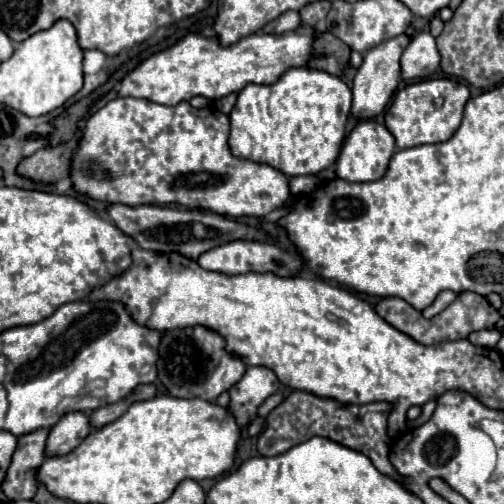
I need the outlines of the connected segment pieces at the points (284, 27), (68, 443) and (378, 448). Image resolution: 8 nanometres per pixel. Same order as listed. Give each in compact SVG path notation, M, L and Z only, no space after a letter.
M284 12L282 16L278 16L276 20L267 24L263 28L263 32L267 34L290 32L290 30L296 30L298 26L300 26L300 14L298 12Z
M68 412L50 428L46 448L44 448L44 456L68 454L88 434L90 434L88 414L84 414L84 412Z
M294 390L280 406L276 406L266 416L266 428L258 438L258 452L262 456L278 456L288 448L302 444L304 440L310 440L312 436L324 436L342 446L348 446L352 450L366 454L382 474L400 482L404 480L404 476L400 476L388 460L390 438L386 434L386 418L390 408L392 406L388 402L374 402L374 404L362 404L362 406L340 404L336 400L318 398L310 392Z

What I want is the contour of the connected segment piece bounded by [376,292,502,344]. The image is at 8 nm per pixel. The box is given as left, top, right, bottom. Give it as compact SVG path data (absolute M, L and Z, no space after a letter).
M476 292L458 294L458 298L444 312L440 312L438 316L434 316L430 320L424 318L420 310L412 308L408 302L400 300L400 298L380 300L378 306L376 306L376 312L388 324L392 324L394 328L408 334L410 338L414 338L420 344L438 344L438 342L446 342L446 340L462 340L462 338L468 338L470 332L476 332L476 330L482 330L482 328L496 328L496 324L502 318L500 312L494 306L490 306L490 302L484 296L480 296Z

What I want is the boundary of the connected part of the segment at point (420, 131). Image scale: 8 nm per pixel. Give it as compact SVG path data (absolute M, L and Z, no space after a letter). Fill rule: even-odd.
M436 78L408 84L394 96L390 108L386 110L386 128L396 138L396 146L400 150L414 148L420 144L446 142L460 128L464 104L468 102L468 98L468 86L452 78Z

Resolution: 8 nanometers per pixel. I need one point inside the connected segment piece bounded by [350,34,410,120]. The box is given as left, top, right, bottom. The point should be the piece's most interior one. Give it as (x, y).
(378, 77)

